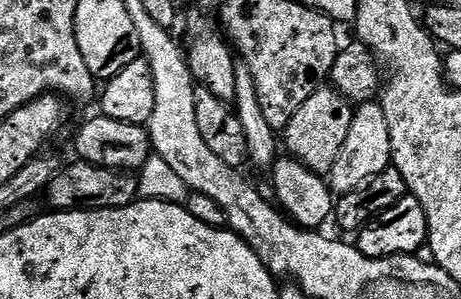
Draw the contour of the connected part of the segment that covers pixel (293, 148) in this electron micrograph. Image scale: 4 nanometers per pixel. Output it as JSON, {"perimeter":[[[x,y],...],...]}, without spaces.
{"perimeter":[[[320,86],[318,91],[311,94],[309,101],[305,101],[305,105],[293,113],[289,125],[281,132],[286,154],[315,174],[326,176],[333,161],[337,161],[337,153],[341,153],[341,145],[345,145],[345,137],[349,137],[349,125],[355,112],[351,100],[343,98],[334,86]]]}

